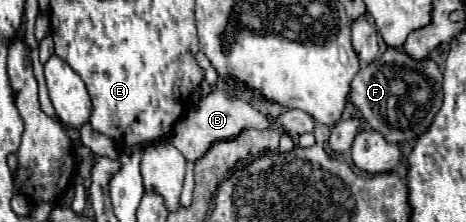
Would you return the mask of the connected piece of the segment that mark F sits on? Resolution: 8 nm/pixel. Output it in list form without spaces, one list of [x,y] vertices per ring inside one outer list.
[[[389,47],[381,59],[361,69],[351,81],[347,101],[355,107],[355,115],[363,121],[363,129],[381,133],[389,143],[405,143],[417,139],[429,129],[443,105],[443,73],[433,59],[411,59],[403,49]]]

